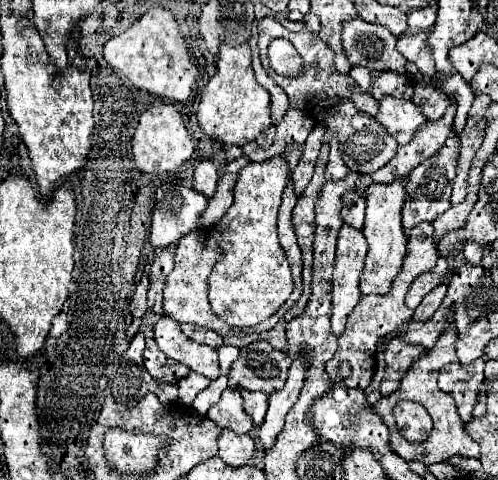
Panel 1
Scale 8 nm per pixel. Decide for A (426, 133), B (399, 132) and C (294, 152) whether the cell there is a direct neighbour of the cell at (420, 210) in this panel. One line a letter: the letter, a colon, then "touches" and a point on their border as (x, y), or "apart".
A: touches (429, 156)
B: apart
C: apart

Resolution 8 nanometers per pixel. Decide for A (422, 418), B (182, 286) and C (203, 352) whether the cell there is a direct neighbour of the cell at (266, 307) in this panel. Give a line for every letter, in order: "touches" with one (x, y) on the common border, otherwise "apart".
A: apart
B: touches (208, 277)
C: apart

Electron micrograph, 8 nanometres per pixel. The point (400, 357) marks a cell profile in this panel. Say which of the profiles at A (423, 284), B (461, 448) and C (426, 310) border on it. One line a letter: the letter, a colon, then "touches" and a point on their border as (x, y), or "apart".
A: apart
B: touches (403, 374)
C: apart

